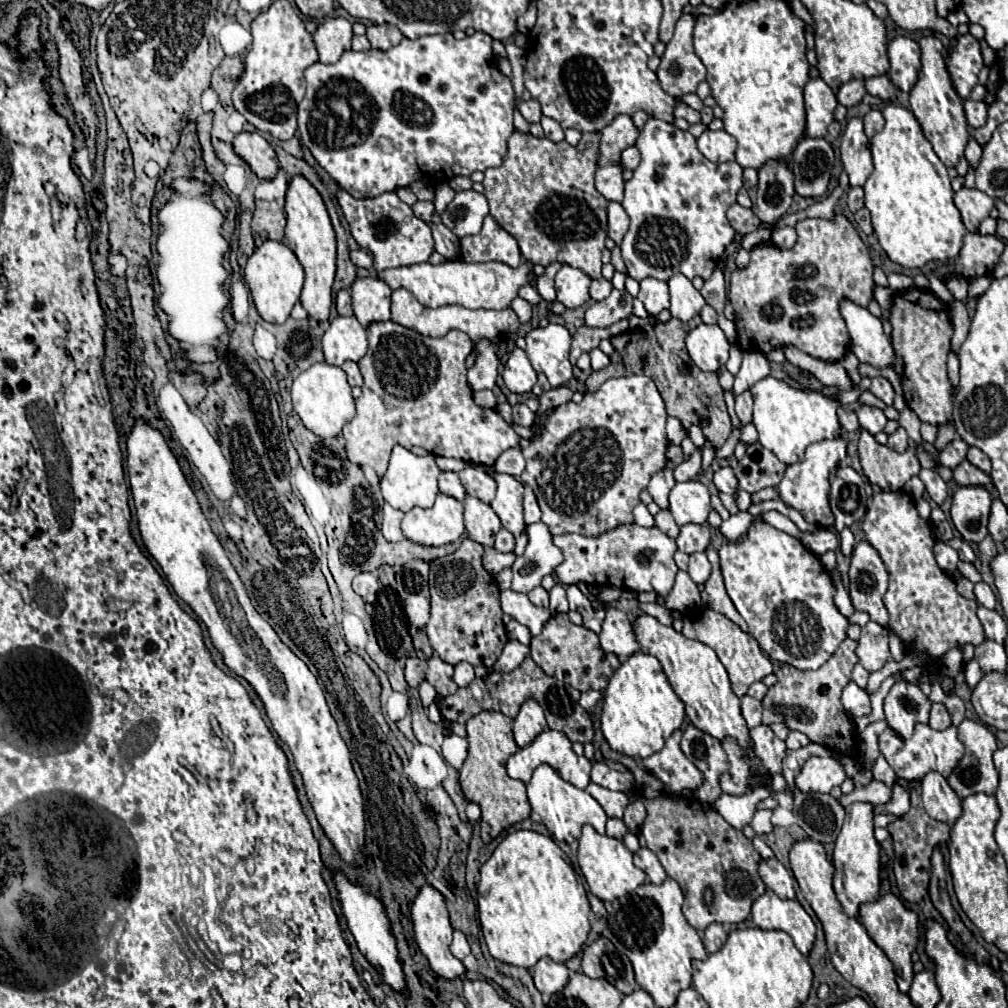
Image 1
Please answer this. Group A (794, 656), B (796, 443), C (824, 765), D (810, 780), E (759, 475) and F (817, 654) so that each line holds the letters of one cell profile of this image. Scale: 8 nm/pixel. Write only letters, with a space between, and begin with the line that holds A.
A F
B
C D
E

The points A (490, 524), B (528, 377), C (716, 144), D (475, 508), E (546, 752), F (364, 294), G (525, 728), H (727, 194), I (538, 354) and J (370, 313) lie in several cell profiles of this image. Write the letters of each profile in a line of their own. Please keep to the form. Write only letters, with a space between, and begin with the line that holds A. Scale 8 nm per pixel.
A D
B
C
E
F J
G
H
I

